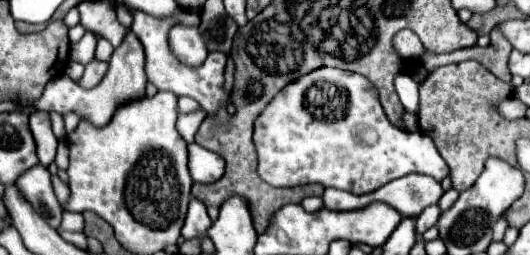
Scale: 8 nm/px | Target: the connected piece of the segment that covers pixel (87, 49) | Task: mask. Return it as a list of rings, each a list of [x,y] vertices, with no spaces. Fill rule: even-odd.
[[[87,30],[78,43],[71,44],[70,59],[83,65],[88,64],[94,59],[96,45],[97,39],[94,32]]]

